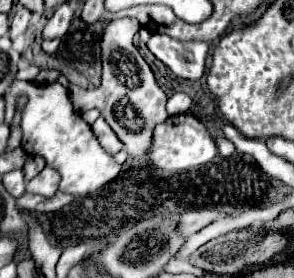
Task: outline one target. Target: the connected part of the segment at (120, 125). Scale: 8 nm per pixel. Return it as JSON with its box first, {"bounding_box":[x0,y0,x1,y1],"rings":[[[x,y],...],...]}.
{"bounding_box":[69,18,167,158],"rings":[[[135,18],[111,20],[103,30],[101,40],[101,58],[103,58],[103,80],[95,90],[79,90],[79,86],[69,86],[71,100],[77,112],[85,112],[87,108],[97,108],[107,124],[115,130],[119,140],[125,144],[129,156],[141,158],[147,154],[151,146],[153,128],[167,118],[165,102],[167,96],[159,88],[153,70],[143,60],[139,50],[133,44],[133,34],[137,34],[141,24]]]}

